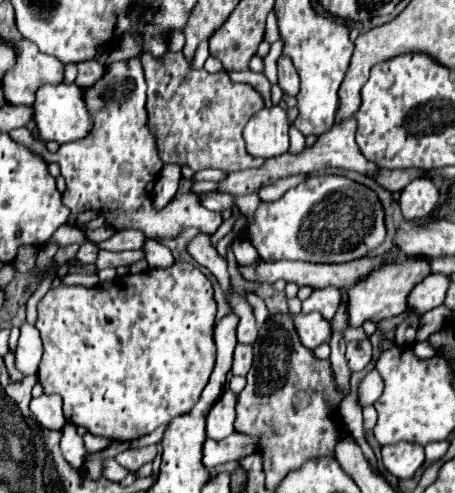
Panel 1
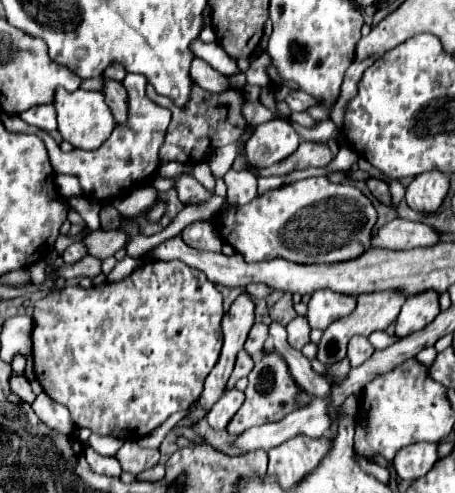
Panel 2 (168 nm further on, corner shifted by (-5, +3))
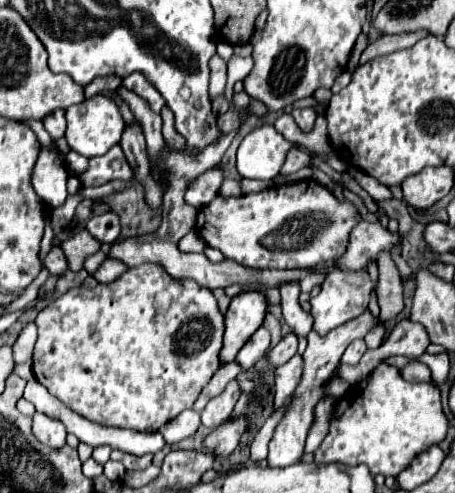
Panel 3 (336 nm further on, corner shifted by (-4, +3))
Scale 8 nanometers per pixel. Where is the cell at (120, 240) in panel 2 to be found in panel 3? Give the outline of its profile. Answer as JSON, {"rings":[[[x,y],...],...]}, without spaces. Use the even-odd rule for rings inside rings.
{"rings":[[[78,229],[70,239],[60,243],[60,249],[66,255],[68,269],[70,271],[80,271],[82,265],[84,265],[84,259],[88,255],[96,253],[100,249],[100,243],[86,229]]]}

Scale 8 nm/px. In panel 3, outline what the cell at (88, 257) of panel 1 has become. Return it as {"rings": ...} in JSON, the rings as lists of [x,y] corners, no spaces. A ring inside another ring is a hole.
{"rings":[[[52,247],[46,257],[44,257],[44,267],[48,269],[50,275],[62,275],[68,265],[66,265],[66,259],[64,259],[64,253],[60,247]]]}

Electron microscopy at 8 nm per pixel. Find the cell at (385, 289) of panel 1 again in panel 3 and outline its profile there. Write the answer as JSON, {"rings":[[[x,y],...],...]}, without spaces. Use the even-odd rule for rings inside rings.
{"rings":[[[364,311],[358,319],[352,319],[346,325],[336,327],[334,331],[330,331],[324,337],[318,335],[318,333],[314,333],[314,331],[308,333],[308,347],[302,353],[302,359],[304,359],[302,381],[298,383],[298,387],[294,389],[294,393],[286,399],[286,405],[288,405],[286,413],[284,413],[282,421],[278,423],[278,429],[274,429],[274,437],[270,441],[270,453],[268,453],[270,467],[286,467],[286,465],[298,463],[302,459],[304,441],[306,441],[306,435],[308,435],[308,431],[310,431],[310,427],[314,423],[314,409],[316,409],[318,401],[324,397],[324,385],[332,377],[334,369],[340,365],[340,357],[346,351],[346,347],[354,339],[362,339],[376,323],[378,323],[378,319],[374,319],[370,315],[370,311]]]}

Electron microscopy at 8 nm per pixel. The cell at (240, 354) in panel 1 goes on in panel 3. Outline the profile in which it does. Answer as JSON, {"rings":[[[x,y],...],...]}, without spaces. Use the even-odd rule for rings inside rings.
{"rings":[[[232,361],[232,363],[222,363],[220,369],[216,371],[216,375],[214,375],[214,377],[210,379],[210,383],[206,385],[206,389],[200,393],[198,401],[192,405],[192,409],[194,409],[194,411],[202,411],[212,397],[220,395],[220,393],[224,391],[224,387],[226,387],[230,381],[236,379],[238,373],[240,373],[240,367],[238,367],[234,361]]]}

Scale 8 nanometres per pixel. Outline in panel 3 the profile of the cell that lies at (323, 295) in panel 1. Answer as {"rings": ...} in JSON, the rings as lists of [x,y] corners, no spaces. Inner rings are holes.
{"rings":[[[334,269],[326,275],[326,279],[320,287],[322,287],[320,293],[310,299],[310,305],[312,305],[310,315],[314,317],[314,331],[318,335],[326,335],[328,331],[336,329],[338,325],[342,325],[346,321],[352,321],[354,317],[358,317],[366,311],[368,301],[370,301],[370,293],[376,289],[376,283],[370,279],[366,269],[360,269],[360,271]]]}

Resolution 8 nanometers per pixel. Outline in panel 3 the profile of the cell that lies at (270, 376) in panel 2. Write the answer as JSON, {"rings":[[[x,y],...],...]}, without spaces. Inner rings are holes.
{"rings":[[[244,417],[228,421],[220,427],[216,427],[214,431],[210,431],[210,435],[204,437],[204,447],[218,459],[228,459],[230,453],[236,449],[236,445],[240,443],[242,433],[246,433],[246,421]]]}

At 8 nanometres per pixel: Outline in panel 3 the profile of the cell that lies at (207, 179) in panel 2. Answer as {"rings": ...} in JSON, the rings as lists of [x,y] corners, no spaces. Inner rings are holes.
{"rings":[[[225,179],[218,194],[223,197],[240,196],[242,194],[240,182],[233,179]]]}

